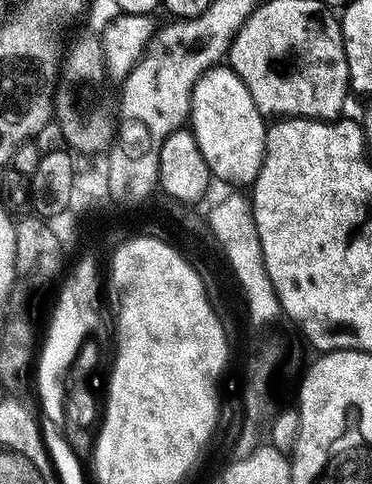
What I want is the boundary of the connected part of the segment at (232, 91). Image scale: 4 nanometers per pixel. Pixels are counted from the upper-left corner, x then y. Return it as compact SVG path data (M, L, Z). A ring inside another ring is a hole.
M227 64L212 66L194 83L190 128L194 139L198 139L198 151L202 151L202 159L206 159L217 182L232 185L228 187L250 187L256 182L264 162L266 118L250 99L246 83Z

